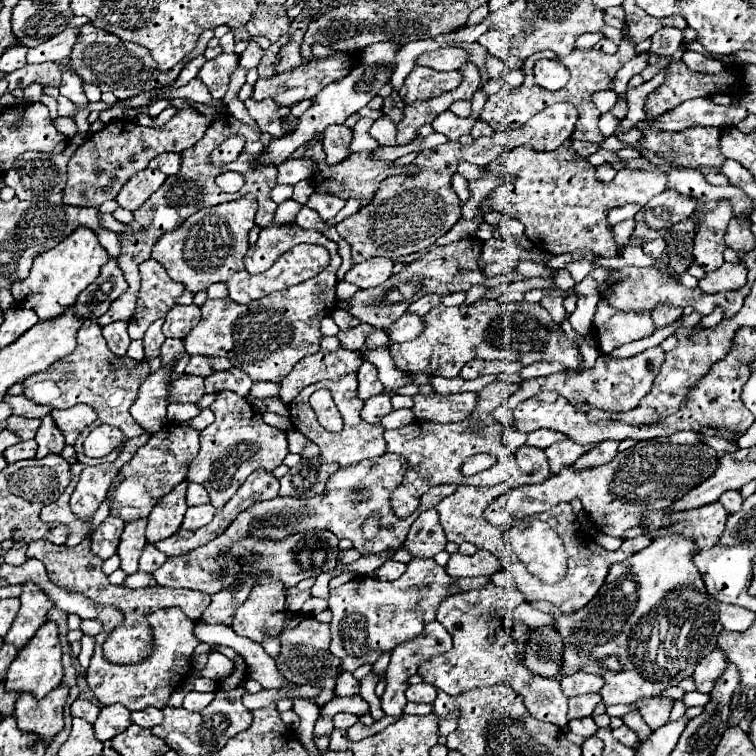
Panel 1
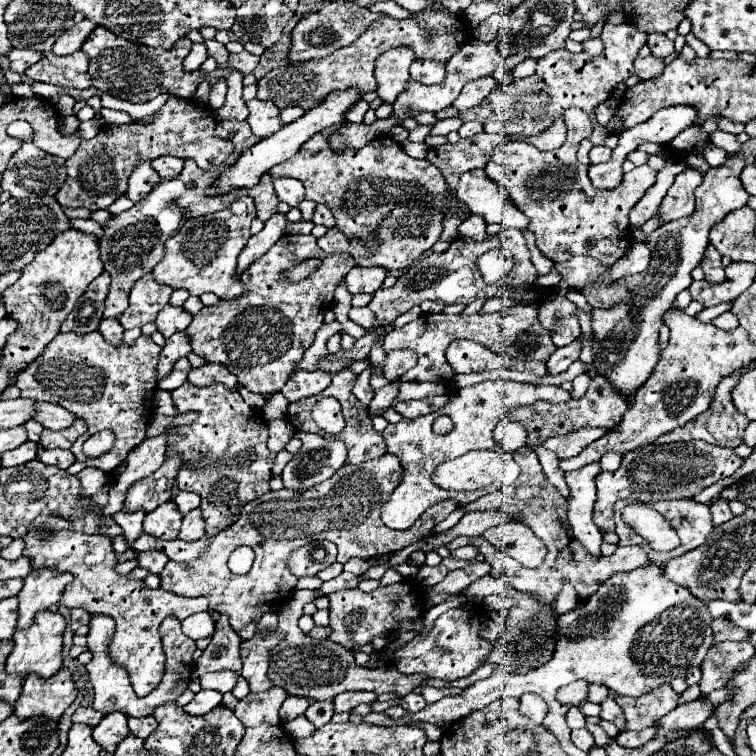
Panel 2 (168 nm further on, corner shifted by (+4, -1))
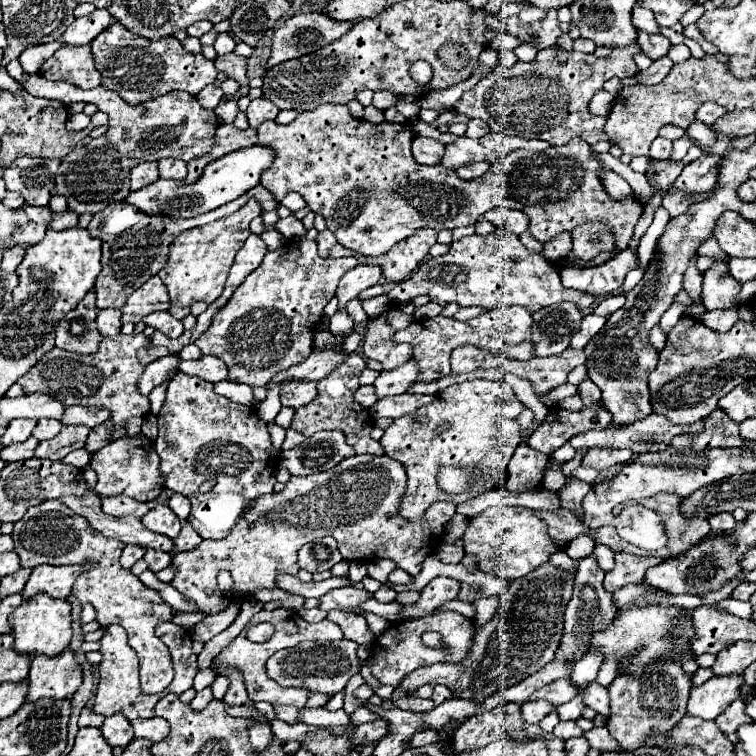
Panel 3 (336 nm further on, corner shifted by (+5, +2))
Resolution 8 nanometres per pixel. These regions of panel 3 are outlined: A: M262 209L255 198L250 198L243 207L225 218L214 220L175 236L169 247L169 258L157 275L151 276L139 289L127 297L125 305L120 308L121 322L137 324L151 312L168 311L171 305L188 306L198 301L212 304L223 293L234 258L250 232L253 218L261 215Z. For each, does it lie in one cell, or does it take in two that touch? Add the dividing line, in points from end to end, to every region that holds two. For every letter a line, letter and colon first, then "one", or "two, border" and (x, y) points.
A: two, border (155, 275), (164, 285), (172, 304)

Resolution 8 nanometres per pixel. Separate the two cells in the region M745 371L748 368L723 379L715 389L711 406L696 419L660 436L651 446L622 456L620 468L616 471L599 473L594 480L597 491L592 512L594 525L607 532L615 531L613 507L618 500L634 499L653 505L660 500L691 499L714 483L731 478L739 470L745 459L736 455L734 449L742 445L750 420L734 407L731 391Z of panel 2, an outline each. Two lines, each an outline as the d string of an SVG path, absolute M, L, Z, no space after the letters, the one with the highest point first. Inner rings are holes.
M743 368L743 370L736 371L736 374L729 375L729 377L723 379L719 387L715 389L714 398L712 398L711 406L700 413L696 419L693 419L687 425L683 427L678 427L672 430L671 433L660 436L660 438L655 441L658 444L674 444L674 443L688 443L694 440L702 440L711 445L718 445L719 447L730 448L732 450L742 445L743 436L746 432L746 427L748 427L750 420L745 418L732 403L731 391L734 384L739 380L740 376L744 375L744 372L748 371L748 368Z
M694 440L688 443L658 444L630 451L622 456L620 468L613 472L600 472L594 480L596 500L593 507L592 521L601 530L615 531L614 504L621 499L634 499L644 504L653 505L660 500L691 499L704 489L731 478L744 463L743 457L734 450L711 443Z

